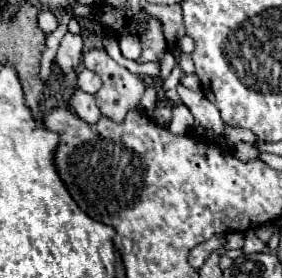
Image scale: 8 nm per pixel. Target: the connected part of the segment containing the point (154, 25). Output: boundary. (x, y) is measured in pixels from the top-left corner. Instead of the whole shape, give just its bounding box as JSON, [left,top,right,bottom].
[137,21,165,63]

